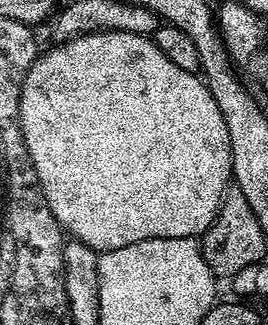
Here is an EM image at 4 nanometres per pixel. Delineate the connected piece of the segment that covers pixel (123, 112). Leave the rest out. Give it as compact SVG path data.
M98 30L95 34L83 34L79 38L70 38L67 42L61 42L52 45L52 50L48 54L40 53L34 64L29 68L29 72L23 81L21 88L21 96L19 97L19 127L23 133L25 140L25 148L27 155L31 158L31 164L37 172L37 180L39 186L43 189L45 200L49 204L49 208L53 212L53 216L59 222L60 227L74 241L84 242L89 248L93 248L97 252L106 252L108 250L116 250L117 248L125 248L129 244L137 244L141 240L149 240L150 238L193 238L198 239L206 234L207 229L213 224L213 220L219 215L219 206L223 203L223 195L229 189L229 183L232 181L231 173L231 145L229 144L229 128L225 128L225 116L221 116L221 108L217 108L217 100L213 100L213 96L209 92L206 82L198 73L190 74L185 72L185 68L177 68L177 64L173 64L173 60L169 60L169 56L165 56L165 52L161 52L161 48L157 48L157 44L146 34L134 34L133 32L125 32L124 30Z

